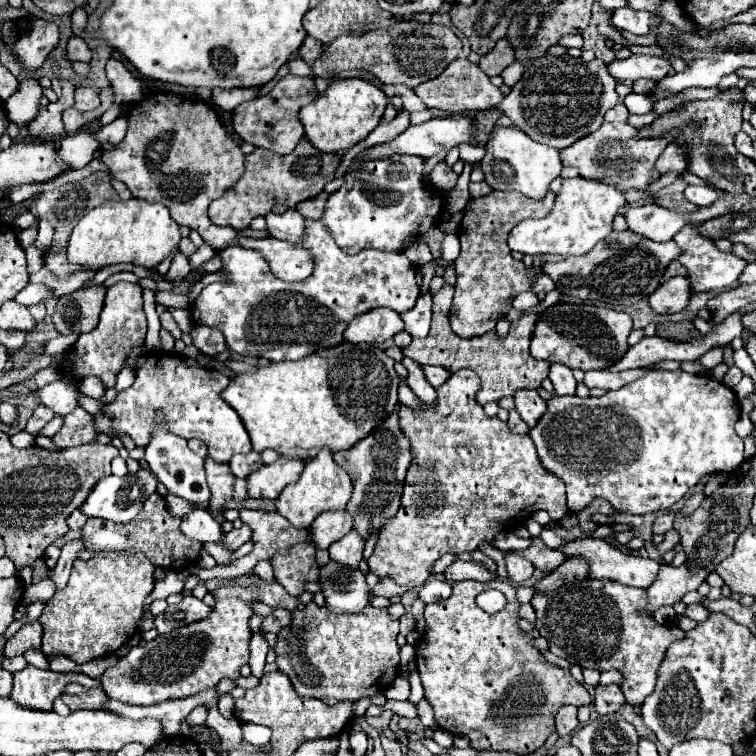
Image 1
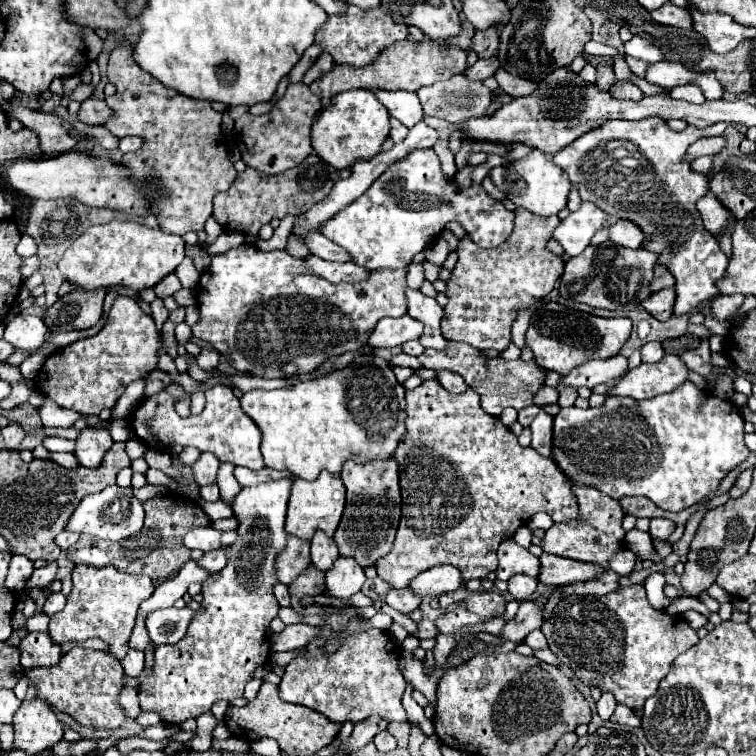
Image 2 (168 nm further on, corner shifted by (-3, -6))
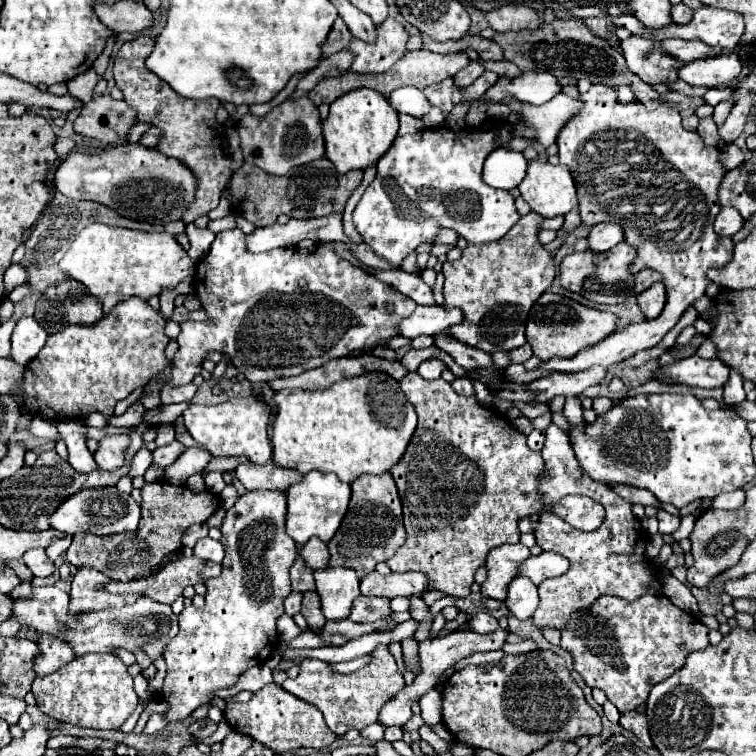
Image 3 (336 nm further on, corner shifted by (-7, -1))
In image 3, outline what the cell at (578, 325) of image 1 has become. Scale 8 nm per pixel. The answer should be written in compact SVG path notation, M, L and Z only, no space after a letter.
M545 292L531 308L527 318L527 342L533 348L533 354L539 356L543 362L551 358L569 358L581 348L589 348L605 340L605 336L613 334L619 328L619 318L611 312L591 310L575 300L569 300L561 294Z

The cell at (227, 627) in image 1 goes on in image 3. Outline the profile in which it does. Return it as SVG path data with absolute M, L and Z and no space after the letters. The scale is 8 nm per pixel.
M253 490L253 492L245 492L245 494L239 496L239 500L227 510L227 516L225 516L225 522L223 522L223 526L221 526L221 532L223 532L221 544L223 544L223 548L225 548L223 572L221 572L219 578L213 578L213 580L209 580L209 584L205 584L205 586L207 586L207 594L205 594L205 606L203 606L201 610L197 610L197 608L191 606L191 608L185 608L185 610L181 612L183 616L179 616L179 618L181 618L181 622L179 622L179 634L165 646L167 676L165 676L163 690L161 690L159 698L165 700L167 706L169 706L169 708L165 710L165 714L163 714L169 722L179 722L179 720L189 718L199 706L209 704L209 702L213 700L215 690L233 688L233 686L237 684L237 678L239 678L245 670L249 670L249 668L253 668L253 666L265 664L265 662L271 658L271 654L277 650L277 646L279 646L279 638L277 638L277 630L275 630L275 620L283 614L283 600L285 600L285 596L291 592L289 568L291 568L291 564L293 564L295 558L297 558L297 544L295 544L295 542L287 536L287 532L285 532L285 492L273 492L273 490Z

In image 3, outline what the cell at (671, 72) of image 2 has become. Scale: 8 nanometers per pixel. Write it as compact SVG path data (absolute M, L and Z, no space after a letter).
M733 52L711 60L687 62L677 72L679 80L685 80L691 86L717 86L733 80L741 72L741 64L737 52Z

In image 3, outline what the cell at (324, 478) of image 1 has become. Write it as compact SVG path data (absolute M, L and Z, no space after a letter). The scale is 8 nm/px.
M309 472L303 476L301 482L287 488L287 534L303 546L309 538L319 536L321 540L329 542L337 532L351 498L351 486L341 482L335 474L321 474Z

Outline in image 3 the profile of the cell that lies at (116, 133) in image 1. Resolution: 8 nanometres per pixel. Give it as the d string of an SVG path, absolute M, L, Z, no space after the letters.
M151 126L151 128L141 136L139 144L141 144L141 146L145 146L145 148L153 148L153 146L157 144L159 136L161 136L161 130L159 130L159 128L155 128L155 126Z

